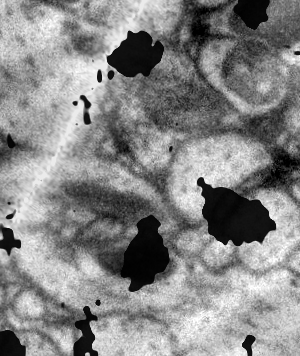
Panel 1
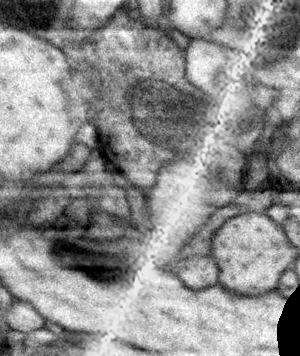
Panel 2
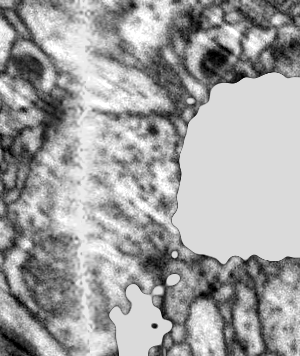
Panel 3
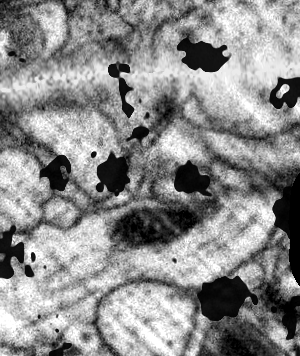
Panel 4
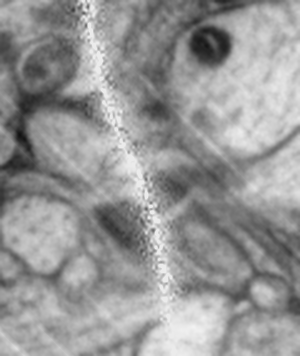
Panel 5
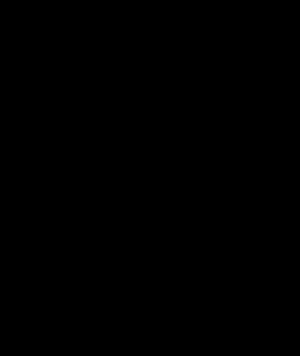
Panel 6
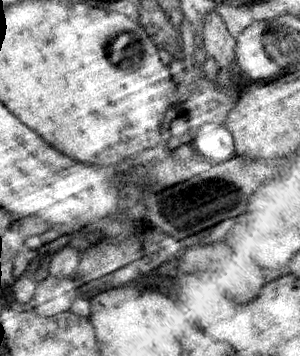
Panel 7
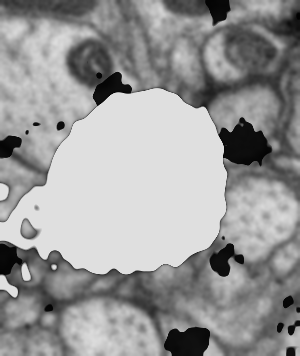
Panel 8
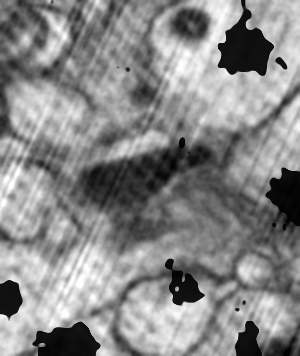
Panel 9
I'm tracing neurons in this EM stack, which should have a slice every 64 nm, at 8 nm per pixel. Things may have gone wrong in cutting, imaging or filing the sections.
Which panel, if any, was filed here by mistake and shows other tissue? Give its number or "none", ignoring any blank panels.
3

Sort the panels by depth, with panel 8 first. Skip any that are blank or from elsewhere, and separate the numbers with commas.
8, 7, 5, 9, 1, 4, 2

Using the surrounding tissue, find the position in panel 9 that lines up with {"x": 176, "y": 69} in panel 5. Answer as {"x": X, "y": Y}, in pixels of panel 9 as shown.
{"x": 154, "y": 53}

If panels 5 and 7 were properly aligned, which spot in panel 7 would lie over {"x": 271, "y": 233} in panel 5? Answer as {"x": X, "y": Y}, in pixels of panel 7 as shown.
{"x": 57, "y": 233}

